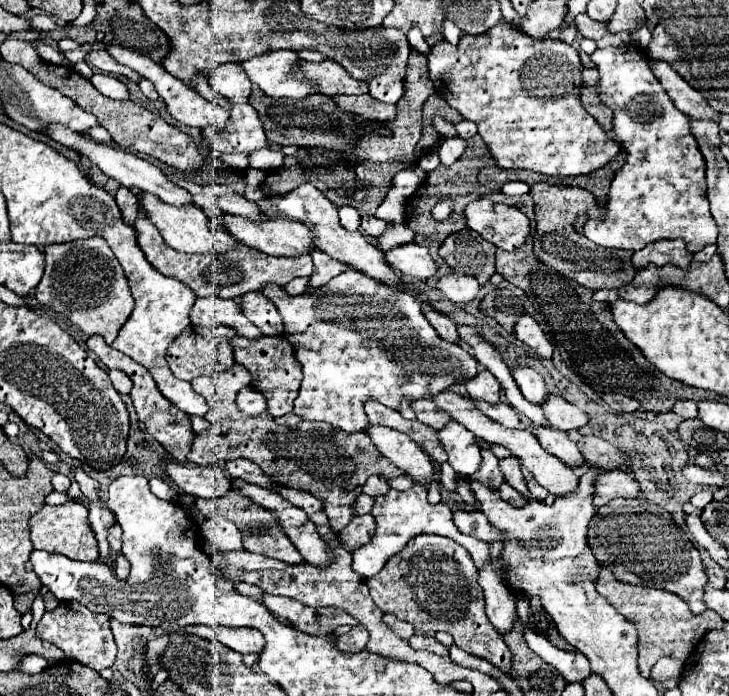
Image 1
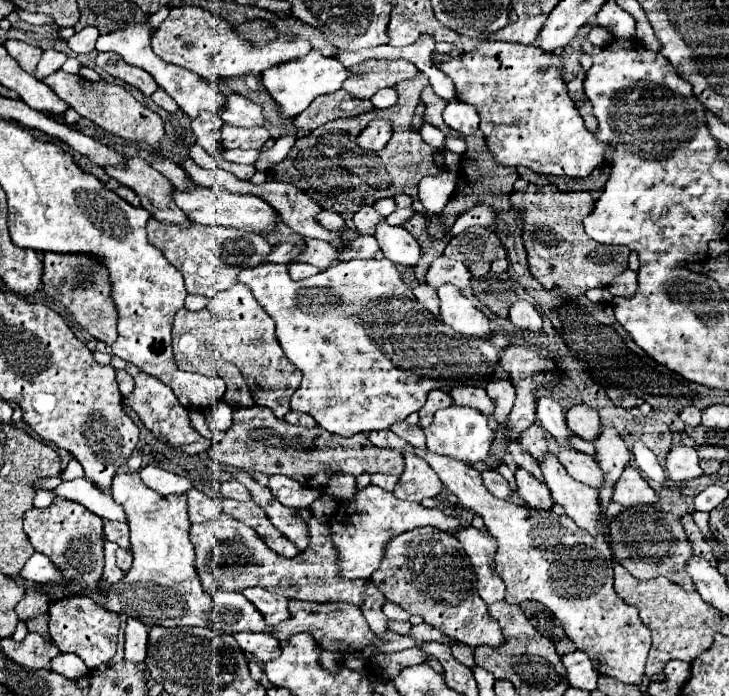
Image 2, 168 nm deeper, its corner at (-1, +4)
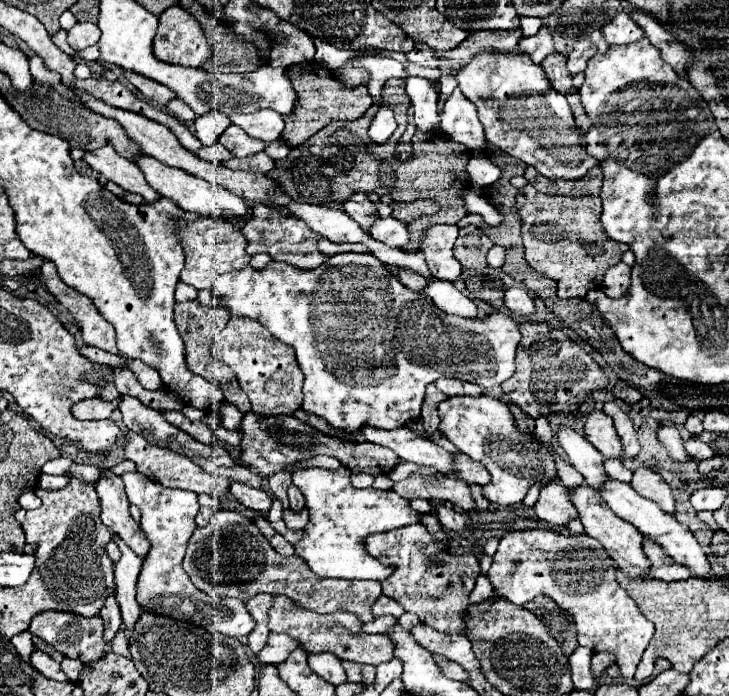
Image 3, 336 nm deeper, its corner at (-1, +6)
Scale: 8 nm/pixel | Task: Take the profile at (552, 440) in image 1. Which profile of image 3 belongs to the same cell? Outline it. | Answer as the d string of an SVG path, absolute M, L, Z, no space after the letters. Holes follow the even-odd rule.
M612 478L606 482L600 496L616 512L616 516L620 516L622 520L628 520L630 524L634 524L644 538L650 538L652 542L660 544L668 552L670 558L674 558L676 562L688 566L692 570L692 576L698 576L698 578L708 578L710 576L710 564L706 560L706 552L696 542L696 538L688 530L688 526L680 524L672 514L660 510L652 500L642 498L638 492L634 492L634 488L630 484L624 484L624 482L618 482L618 480L612 480Z

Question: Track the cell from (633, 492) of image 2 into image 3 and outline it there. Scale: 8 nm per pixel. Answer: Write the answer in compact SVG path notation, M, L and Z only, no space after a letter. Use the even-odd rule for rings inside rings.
M638 468L638 470L634 472L632 488L634 488L640 496L656 502L664 512L674 514L674 510L676 510L676 500L674 500L672 488L666 484L666 480L664 480L658 472L654 472L654 470L650 470L650 468Z

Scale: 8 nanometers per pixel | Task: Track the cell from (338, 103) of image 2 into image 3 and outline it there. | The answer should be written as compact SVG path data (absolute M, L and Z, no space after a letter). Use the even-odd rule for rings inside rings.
M318 62L288 66L286 76L292 80L292 86L296 88L296 94L298 94L296 112L282 116L286 122L286 128L282 132L282 140L290 148L296 148L298 144L308 140L312 134L322 130L332 120L358 120L372 106L372 96L368 94L366 86L352 88L352 90L340 88L340 84L330 76L330 72L326 72L326 68L322 68Z

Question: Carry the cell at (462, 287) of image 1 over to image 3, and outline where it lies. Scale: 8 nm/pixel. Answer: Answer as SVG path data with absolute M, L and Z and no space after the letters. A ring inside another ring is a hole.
M432 224L424 230L424 240L420 250L426 256L426 264L434 278L454 282L462 274L462 266L453 255L454 240L458 236L458 226Z

